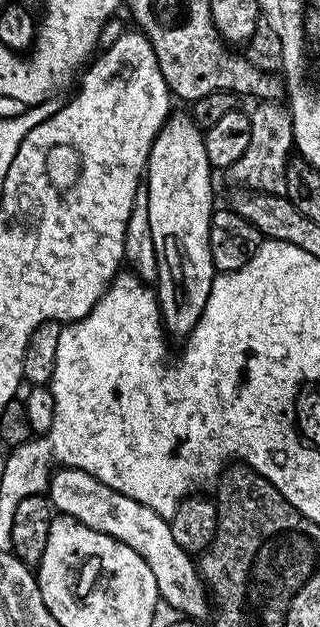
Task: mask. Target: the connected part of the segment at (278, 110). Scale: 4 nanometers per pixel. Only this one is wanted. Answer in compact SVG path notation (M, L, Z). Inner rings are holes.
M274 100L261 101L258 103L260 105L249 113L251 132L246 151L234 164L225 167L222 172L230 186L237 184L249 189L260 190L264 194L286 196L286 175L290 171L288 160L294 150L293 122L289 109L275 102Z

